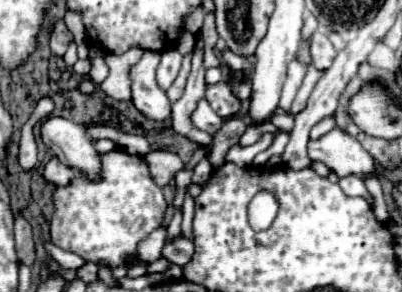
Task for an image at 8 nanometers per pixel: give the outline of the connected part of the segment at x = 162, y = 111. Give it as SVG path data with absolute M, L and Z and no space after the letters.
M145 51L141 61L131 69L133 105L151 121L165 121L171 117L171 101L155 81L159 57L161 55L153 55L153 51Z

